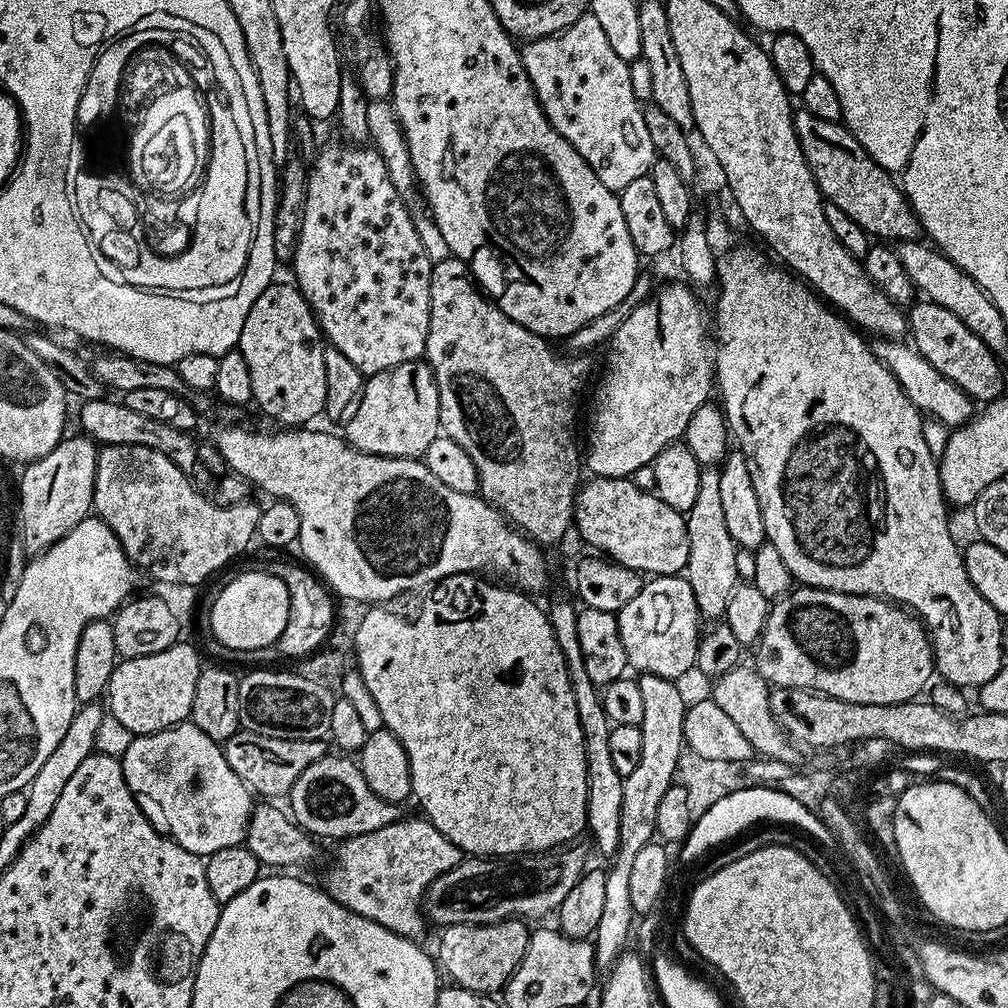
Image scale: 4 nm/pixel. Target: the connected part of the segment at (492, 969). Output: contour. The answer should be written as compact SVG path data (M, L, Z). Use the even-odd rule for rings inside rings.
M520 918L493 924L450 924L440 936L438 964L453 985L471 992L496 994L503 989L526 954L530 928Z

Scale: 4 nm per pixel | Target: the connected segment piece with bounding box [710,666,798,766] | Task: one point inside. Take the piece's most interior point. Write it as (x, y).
(743, 694)

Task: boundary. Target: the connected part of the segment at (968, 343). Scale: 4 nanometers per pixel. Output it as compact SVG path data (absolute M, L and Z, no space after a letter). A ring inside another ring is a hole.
M924 298L911 305L906 319L911 343L922 354L922 358L926 358L926 362L930 362L930 366L934 366L934 370L938 370L942 378L950 378L950 382L954 382L954 386L958 386L958 390L962 390L973 402L991 402L1005 395L1004 372L1000 369L1001 361L987 348L978 334L962 322L959 316L952 314L944 306L938 306L932 300Z

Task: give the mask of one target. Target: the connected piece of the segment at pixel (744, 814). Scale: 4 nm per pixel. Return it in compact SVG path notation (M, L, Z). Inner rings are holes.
M743 786L736 792L726 794L724 798L720 798L718 802L710 806L706 814L702 815L702 818L692 822L692 829L689 830L688 837L679 845L680 856L685 862L696 860L714 846L763 825L765 822L772 822L768 820L777 820L775 823L780 826L801 824L805 828L801 829L817 841L828 840L830 836L828 829L821 823L819 815L813 814L794 798L787 796L780 791L779 787Z

